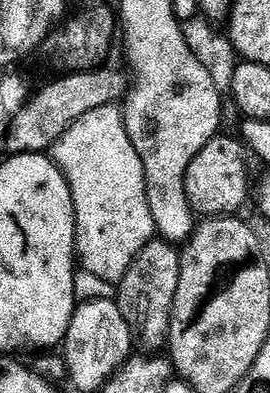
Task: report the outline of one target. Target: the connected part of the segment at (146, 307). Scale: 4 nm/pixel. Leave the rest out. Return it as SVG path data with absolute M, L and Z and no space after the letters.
M153 239L138 254L136 261L118 282L118 304L122 315L128 320L133 334L148 345L163 346L168 340L168 328L172 322L174 295L178 291L181 250L163 239Z

